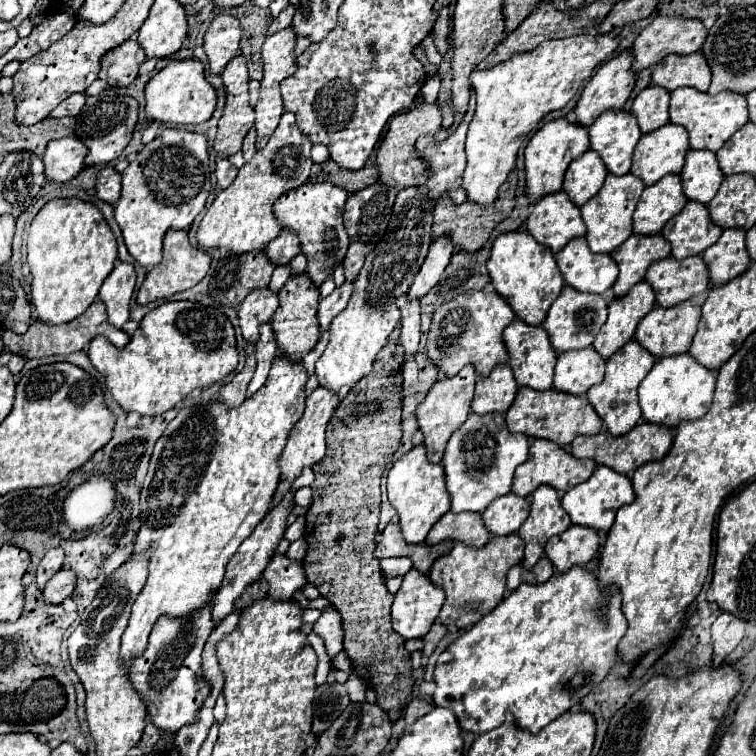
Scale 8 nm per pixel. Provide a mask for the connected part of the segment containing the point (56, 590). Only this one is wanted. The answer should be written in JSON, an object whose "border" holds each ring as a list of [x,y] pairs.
{"border":[[[61,569],[57,575],[53,575],[45,589],[43,589],[43,597],[47,603],[63,603],[75,589],[75,583],[77,583],[77,577],[71,569]]]}

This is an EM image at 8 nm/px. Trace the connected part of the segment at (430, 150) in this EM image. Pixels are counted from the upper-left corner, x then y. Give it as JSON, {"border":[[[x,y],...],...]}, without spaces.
{"border":[[[471,91],[471,99],[469,99],[469,109],[465,111],[461,123],[457,125],[457,129],[445,139],[445,141],[439,141],[437,135],[423,135],[419,141],[417,141],[417,149],[419,153],[423,153],[423,159],[427,159],[427,163],[433,167],[431,169],[431,175],[429,175],[429,181],[427,181],[427,187],[431,189],[429,195],[433,199],[439,199],[441,193],[449,191],[449,197],[461,205],[465,199],[467,199],[467,193],[463,189],[463,171],[465,171],[465,135],[467,135],[467,129],[469,129],[469,123],[475,115],[475,93]]]}

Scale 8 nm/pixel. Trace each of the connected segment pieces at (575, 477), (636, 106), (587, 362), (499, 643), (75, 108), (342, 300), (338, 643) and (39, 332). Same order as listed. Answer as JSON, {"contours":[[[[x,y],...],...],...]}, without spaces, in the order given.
{"contours":[[[[535,439],[529,449],[529,459],[517,467],[513,477],[513,493],[519,497],[529,497],[539,485],[551,485],[553,489],[567,493],[575,485],[587,481],[595,469],[595,463],[591,459],[575,459],[571,453],[567,453],[563,447],[555,445],[547,439]]],[[[649,85],[643,89],[635,101],[633,101],[633,111],[631,111],[639,123],[641,133],[651,133],[663,125],[669,123],[669,93],[663,91],[661,87]]],[[[579,349],[579,351],[567,351],[567,355],[559,355],[555,365],[555,383],[553,387],[557,391],[565,391],[571,395],[585,395],[591,385],[599,385],[605,375],[605,359],[593,349]]],[[[573,567],[569,573],[555,575],[541,585],[523,583],[503,599],[497,609],[485,615],[439,655],[433,675],[435,705],[451,709],[461,729],[475,735],[503,725],[509,713],[515,717],[517,727],[531,733],[541,731],[551,719],[569,711],[593,687],[597,687],[617,661],[617,643],[625,635],[627,621],[621,613],[619,591],[611,589],[609,593],[607,617],[601,617],[597,607],[605,595],[599,589],[597,577],[583,567]]],[[[71,95],[67,99],[63,99],[63,103],[59,103],[59,107],[55,107],[55,111],[51,111],[51,119],[61,119],[61,117],[75,117],[79,115],[81,107],[85,105],[85,95]]],[[[343,283],[331,295],[327,295],[325,299],[321,299],[319,313],[317,313],[317,319],[321,323],[321,329],[323,327],[329,327],[331,321],[333,321],[333,317],[339,315],[347,307],[347,301],[349,301],[351,293],[353,293],[353,283]]],[[[333,607],[327,609],[327,611],[323,611],[321,617],[319,617],[319,621],[315,623],[313,631],[325,639],[325,649],[327,649],[327,655],[329,655],[329,659],[333,663],[333,659],[337,657],[337,653],[343,649],[341,615]]],[[[95,301],[89,305],[89,309],[65,323],[65,325],[49,325],[49,323],[43,323],[43,321],[35,321],[25,335],[17,335],[13,331],[5,331],[3,333],[3,343],[7,349],[11,349],[11,353],[17,353],[17,355],[23,355],[25,359],[35,359],[35,357],[47,357],[47,355],[69,355],[69,353],[75,353],[75,351],[83,351],[89,347],[91,339],[95,339],[97,335],[105,335],[115,347],[123,347],[129,343],[129,335],[123,331],[123,329],[117,329],[113,327],[111,323],[107,323],[107,311],[105,311],[105,305],[101,301]]]]}

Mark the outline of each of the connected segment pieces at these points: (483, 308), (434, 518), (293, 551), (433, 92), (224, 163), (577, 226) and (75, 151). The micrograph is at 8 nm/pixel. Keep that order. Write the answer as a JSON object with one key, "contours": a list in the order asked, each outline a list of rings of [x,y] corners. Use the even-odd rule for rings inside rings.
{"contours":[[[[467,291],[453,301],[435,309],[431,329],[425,343],[425,355],[445,373],[457,375],[465,365],[475,365],[481,377],[487,377],[497,365],[507,365],[507,349],[503,343],[503,329],[515,319],[513,309],[495,291]]],[[[413,447],[407,455],[403,455],[389,471],[387,477],[387,495],[389,503],[395,507],[399,515],[399,525],[403,531],[403,539],[411,545],[419,545],[425,541],[429,529],[449,511],[451,499],[447,499],[445,475],[441,465],[427,463],[425,447]]],[[[301,537],[301,539],[297,539],[295,543],[291,543],[291,547],[289,547],[289,551],[287,551],[287,557],[301,561],[301,559],[305,557],[305,553],[307,553],[307,543],[305,543],[305,539]]],[[[435,73],[435,75],[431,75],[427,81],[425,81],[425,85],[421,87],[421,93],[423,93],[423,99],[427,101],[427,103],[433,103],[435,99],[437,99],[437,93],[439,93],[439,87],[441,87],[441,77]]],[[[217,159],[217,169],[215,169],[215,175],[217,175],[217,185],[221,189],[225,189],[235,177],[237,177],[237,167],[233,167],[229,163],[229,159]]],[[[565,191],[545,195],[531,205],[527,231],[553,253],[559,253],[571,239],[585,235],[585,223],[579,207],[571,203]]],[[[75,135],[51,141],[43,155],[47,179],[65,183],[77,177],[81,169],[85,167],[87,151],[89,151],[87,145],[81,139],[77,139]]]]}

